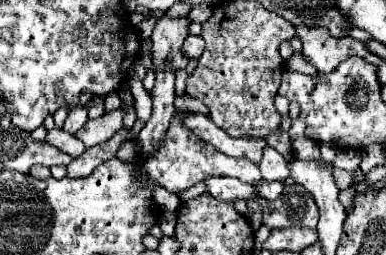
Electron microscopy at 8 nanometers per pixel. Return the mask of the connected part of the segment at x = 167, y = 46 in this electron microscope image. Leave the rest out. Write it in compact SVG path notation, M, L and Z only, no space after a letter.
M177 17L177 19L161 19L151 35L153 41L153 71L163 69L165 63L173 69L185 69L187 67L187 57L181 53L181 43L187 37L187 25L189 19Z

